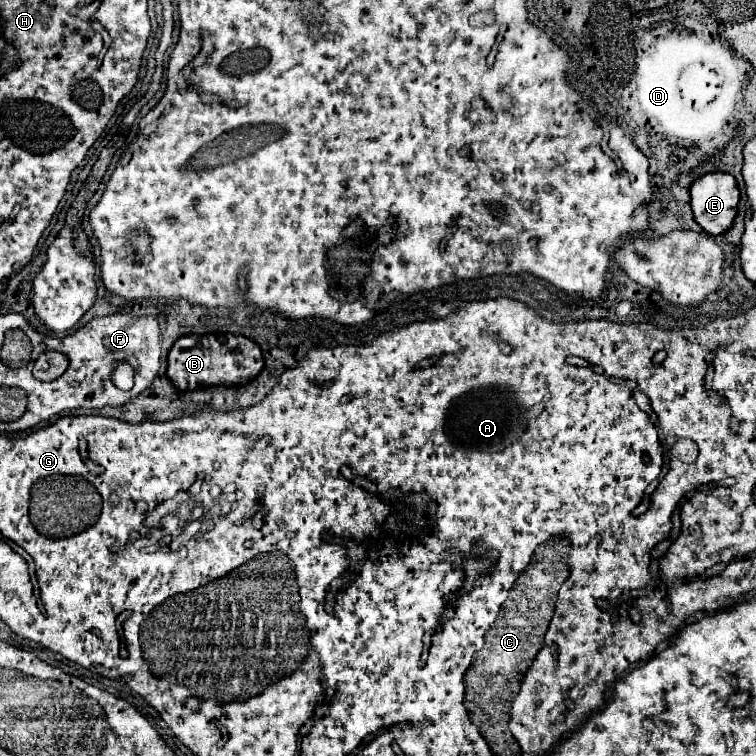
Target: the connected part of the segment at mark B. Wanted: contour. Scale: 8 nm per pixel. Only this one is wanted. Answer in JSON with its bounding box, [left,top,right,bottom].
[168,334,264,392]

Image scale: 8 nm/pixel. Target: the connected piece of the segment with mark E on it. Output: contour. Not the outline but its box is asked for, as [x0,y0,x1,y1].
[690,172,740,236]

